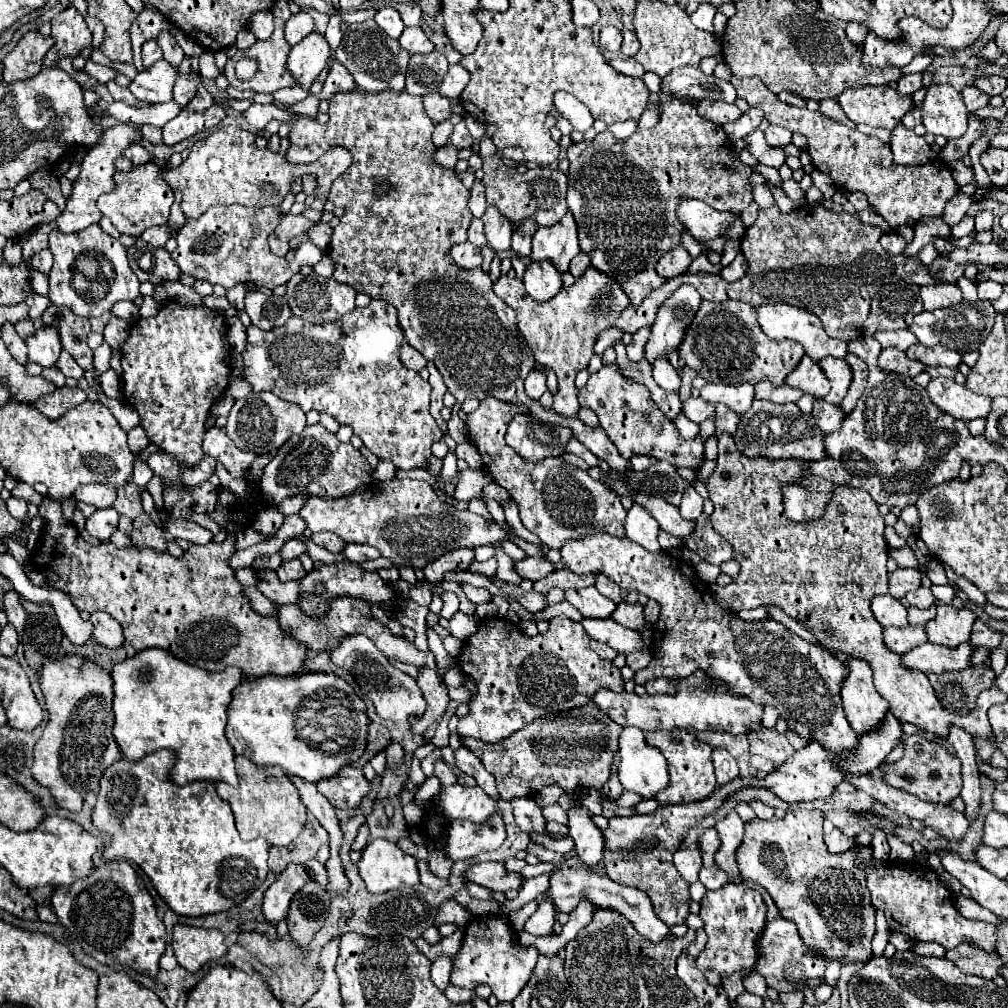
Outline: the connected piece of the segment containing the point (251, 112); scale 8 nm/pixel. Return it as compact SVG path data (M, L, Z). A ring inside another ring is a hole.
M254 103L254 105L250 105L248 111L244 111L246 123L248 123L252 129L256 129L256 131L262 131L262 129L266 127L266 123L272 121L272 119L290 121L290 119L294 119L294 117L296 117L296 115L292 115L292 113L284 111L284 109L280 109L280 107L274 105L274 103L270 103L270 105Z

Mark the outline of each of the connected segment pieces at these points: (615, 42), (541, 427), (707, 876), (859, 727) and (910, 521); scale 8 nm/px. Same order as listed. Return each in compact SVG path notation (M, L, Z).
M604 25L600 31L600 47L606 51L620 51L620 45L622 45L622 33L612 25Z
M520 413L512 417L506 431L506 443L528 461L540 461L544 457L562 455L570 437L570 429L562 425L558 427L550 423L540 423L534 417Z
M702 869L700 871L700 883L706 889L720 889L722 885L728 883L728 875L724 871L710 871L710 869Z
M848 659L846 667L848 675L840 689L842 707L852 729L862 735L882 721L888 709L888 701L876 691L872 683L872 669L866 665L866 661Z
M916 505L904 507L900 519L902 519L906 525L910 525L910 527L918 527L918 509L916 509Z

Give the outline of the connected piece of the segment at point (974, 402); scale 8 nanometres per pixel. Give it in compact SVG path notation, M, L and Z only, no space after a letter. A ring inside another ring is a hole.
M936 377L926 387L930 399L952 417L970 421L976 417L988 419L992 411L992 399L986 395L972 393L966 385L958 385L954 379Z

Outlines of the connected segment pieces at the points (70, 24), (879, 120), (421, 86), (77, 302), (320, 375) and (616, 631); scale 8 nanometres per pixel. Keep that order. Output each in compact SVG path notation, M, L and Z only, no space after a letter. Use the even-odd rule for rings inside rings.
M72 5L60 11L50 23L54 47L44 57L46 67L54 67L54 63L62 57L78 57L92 45L92 33L84 23L84 17Z
M878 85L848 89L838 95L838 103L856 125L866 123L888 131L892 131L910 109L914 109L912 95L900 95L890 87Z
M440 51L412 55L406 71L406 91L420 97L438 93L446 71L448 71L448 61Z
M98 223L68 235L60 229L52 229L48 235L48 249L54 255L54 265L48 275L48 299L54 305L64 305L74 313L90 319L110 311L118 301L134 301L136 297L140 297L140 281L128 267L126 247L122 247L118 239L102 233Z
M372 299L370 305L354 309L334 323L314 325L300 317L290 317L284 327L262 331L254 325L246 329L248 349L244 357L244 377L252 383L252 391L272 391L284 401L296 403L302 411L318 411L332 415L340 425L350 425L364 441L366 449L380 459L390 459L398 469L422 467L430 459L430 447L442 439L442 431L430 415L430 383L418 371L410 371L400 361L404 333L398 321L398 311L382 299Z
M608 617L608 619L582 619L582 627L586 629L586 633L592 639L610 645L618 653L628 655L632 651L650 651L650 645L642 639L642 635L638 635L634 629L622 627L612 617Z

